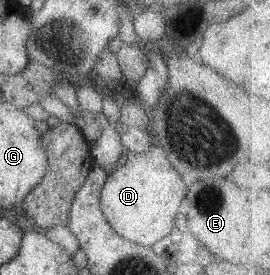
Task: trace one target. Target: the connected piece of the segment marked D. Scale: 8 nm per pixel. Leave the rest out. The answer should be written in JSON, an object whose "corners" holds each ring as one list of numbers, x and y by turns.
{"corners":[[152,144,146,152,140,154,126,151,125,162,107,176,100,191,100,208,107,223,116,234,139,245,151,246,173,229,175,216,184,205,186,191,187,187,181,180,181,176,169,163,163,149]]}

